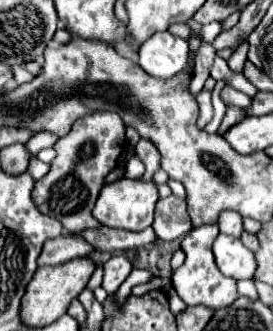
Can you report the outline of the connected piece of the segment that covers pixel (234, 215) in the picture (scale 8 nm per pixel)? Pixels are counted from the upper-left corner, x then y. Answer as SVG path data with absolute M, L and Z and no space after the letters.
M226 210L226 212L220 216L218 226L220 226L220 232L222 232L222 234L230 234L230 236L240 238L240 234L242 234L242 216L238 216L238 212Z

